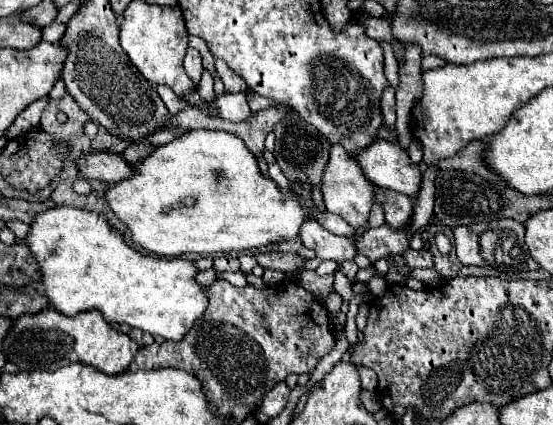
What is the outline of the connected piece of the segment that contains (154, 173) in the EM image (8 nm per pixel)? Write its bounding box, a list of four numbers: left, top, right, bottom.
[105,131,309,255]

